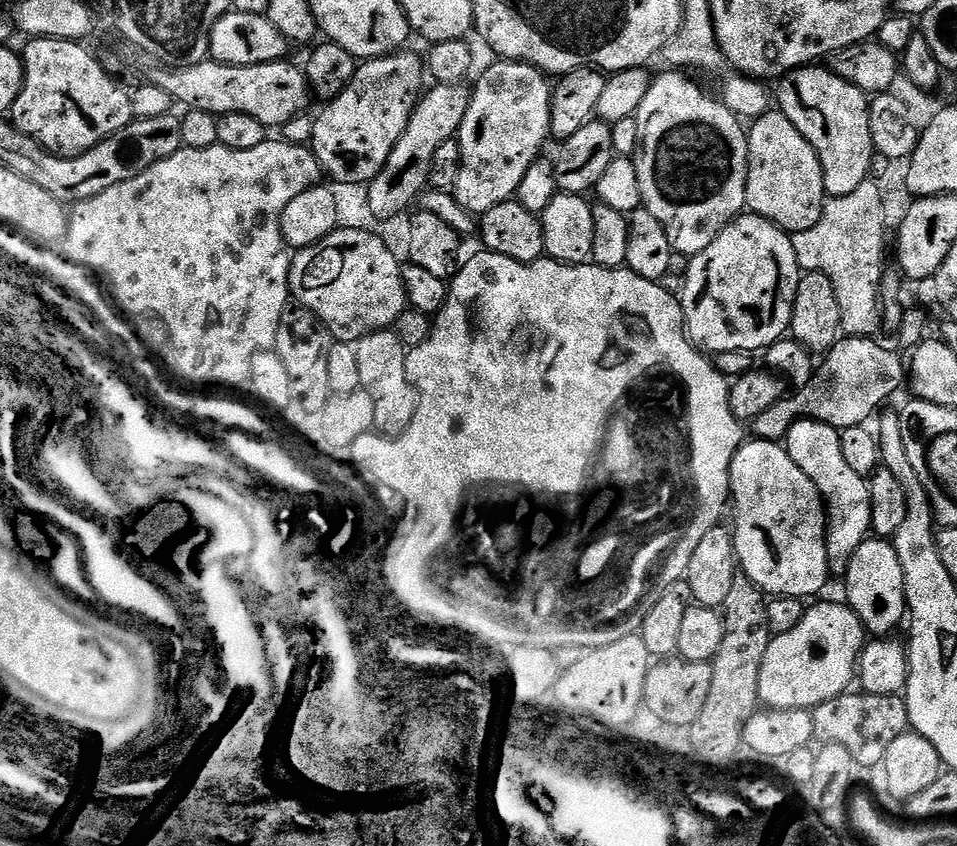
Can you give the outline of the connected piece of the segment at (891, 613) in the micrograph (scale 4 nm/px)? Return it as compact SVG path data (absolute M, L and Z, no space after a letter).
M869 538L855 551L844 575L849 608L864 624L865 631L876 638L891 635L907 615L905 602L905 575L898 560L897 550L884 538Z

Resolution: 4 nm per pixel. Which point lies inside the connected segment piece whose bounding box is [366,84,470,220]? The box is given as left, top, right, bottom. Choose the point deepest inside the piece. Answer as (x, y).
(437, 118)

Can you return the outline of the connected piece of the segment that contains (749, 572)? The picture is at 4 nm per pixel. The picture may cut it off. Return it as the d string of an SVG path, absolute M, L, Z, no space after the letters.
M749 439L729 462L734 501L734 539L738 568L772 598L816 596L830 581L826 554L826 509L816 484L794 466L787 447Z

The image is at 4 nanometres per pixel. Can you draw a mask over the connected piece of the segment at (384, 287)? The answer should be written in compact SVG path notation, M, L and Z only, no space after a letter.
M337 227L314 248L299 249L292 257L292 273L288 282L291 299L299 307L314 313L339 343L355 345L363 336L391 329L408 308L408 299L400 273L402 264L396 261L395 254L374 233L344 227Z

